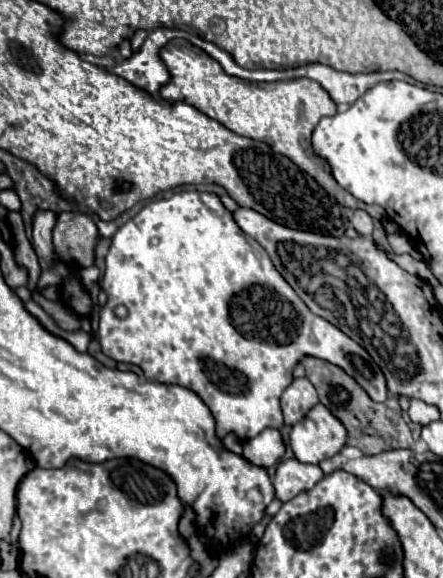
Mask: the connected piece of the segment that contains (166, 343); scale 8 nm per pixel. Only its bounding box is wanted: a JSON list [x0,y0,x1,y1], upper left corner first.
[97,191,387,441]

